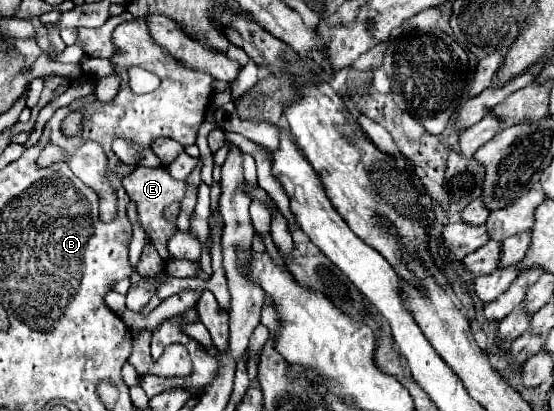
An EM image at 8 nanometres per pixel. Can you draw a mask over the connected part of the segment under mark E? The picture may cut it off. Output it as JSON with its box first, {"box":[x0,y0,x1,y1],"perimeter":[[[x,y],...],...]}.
{"box":[123,166,185,252],"perimeter":[[[137,166],[129,176],[123,178],[123,186],[125,186],[129,198],[135,202],[137,216],[139,216],[139,224],[145,230],[145,234],[149,236],[151,244],[157,248],[157,252],[167,252],[165,244],[177,232],[177,228],[175,228],[173,222],[167,222],[163,218],[163,210],[169,204],[183,200],[183,196],[185,196],[185,182],[171,178],[165,168],[145,168],[145,166]]]}

